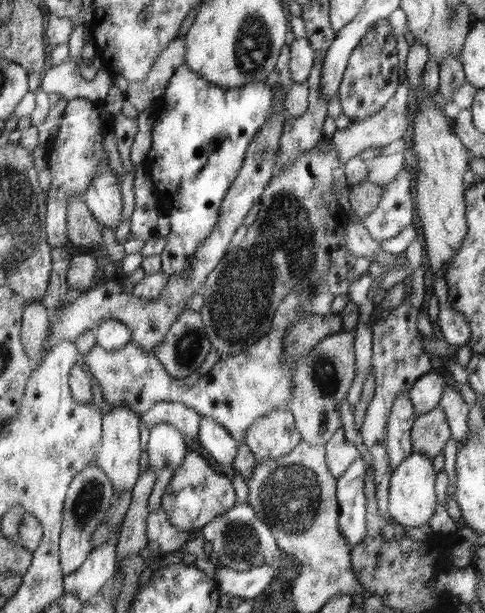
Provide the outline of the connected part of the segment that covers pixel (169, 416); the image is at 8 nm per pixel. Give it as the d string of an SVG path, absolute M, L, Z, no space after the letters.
M158 402L150 408L141 420L150 429L155 423L164 422L173 425L188 439L197 439L201 429L201 415L181 402Z

